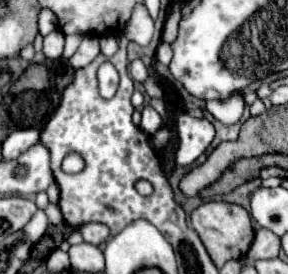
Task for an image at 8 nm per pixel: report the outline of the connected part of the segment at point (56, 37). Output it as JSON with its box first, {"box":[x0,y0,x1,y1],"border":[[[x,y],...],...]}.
{"box":[47,31,63,59],"border":[[[51,31],[47,37],[47,59],[59,59],[63,53],[63,35],[59,31]]]}

